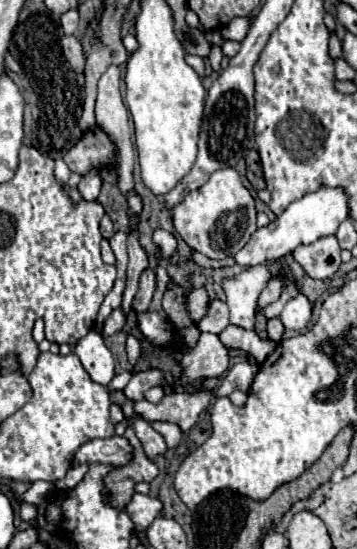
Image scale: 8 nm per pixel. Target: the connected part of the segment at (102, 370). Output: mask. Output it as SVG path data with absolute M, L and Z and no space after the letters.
M90 331L84 339L80 339L80 343L74 347L74 353L80 357L82 365L96 383L108 385L112 381L114 357L106 349L104 339L96 331Z

